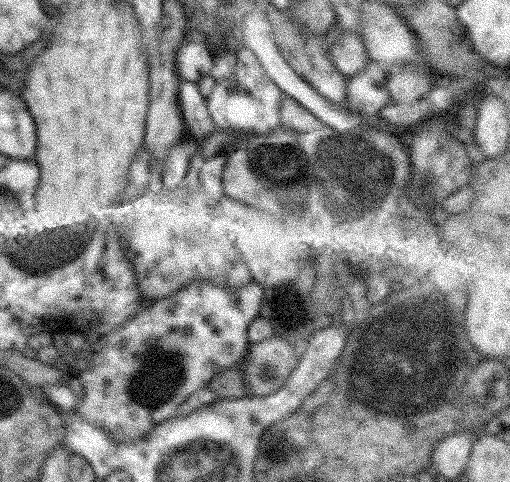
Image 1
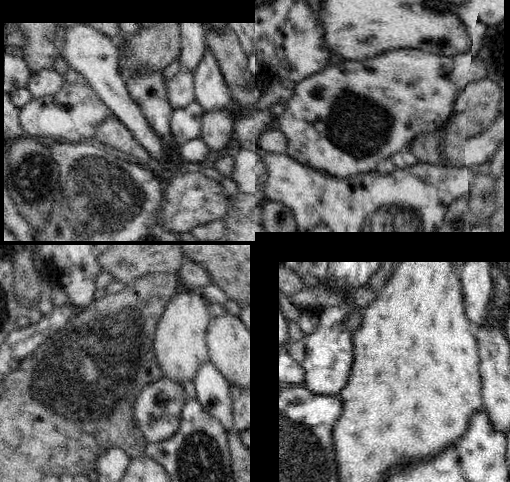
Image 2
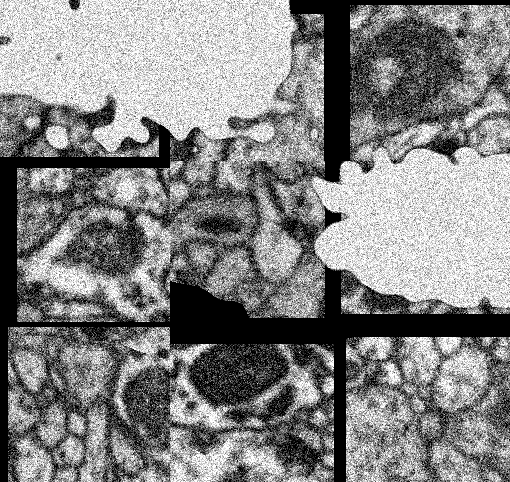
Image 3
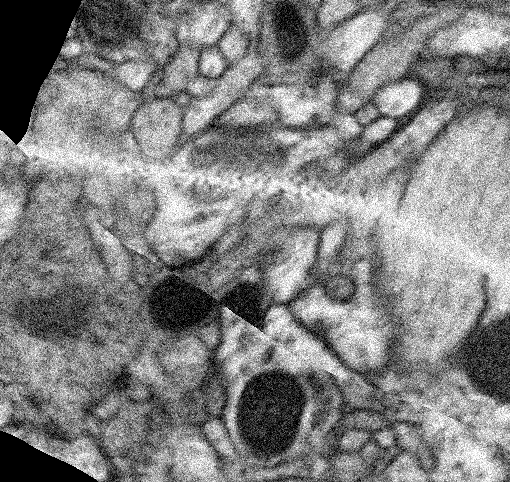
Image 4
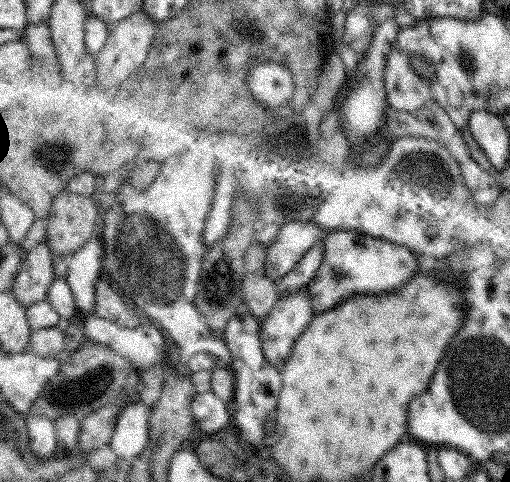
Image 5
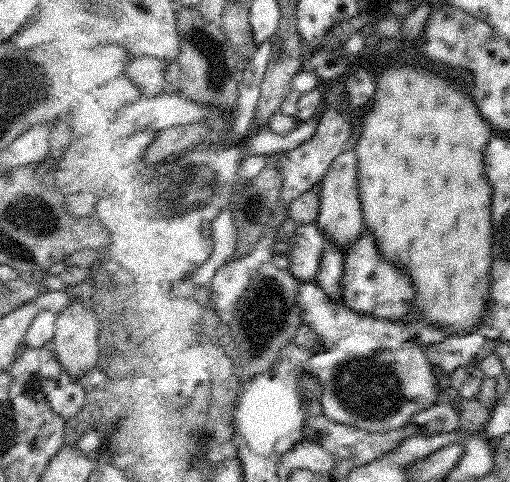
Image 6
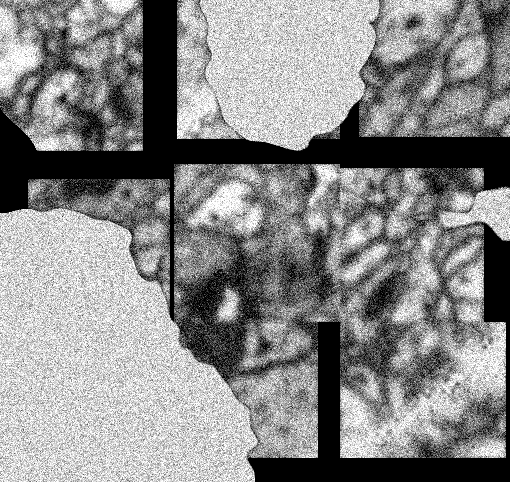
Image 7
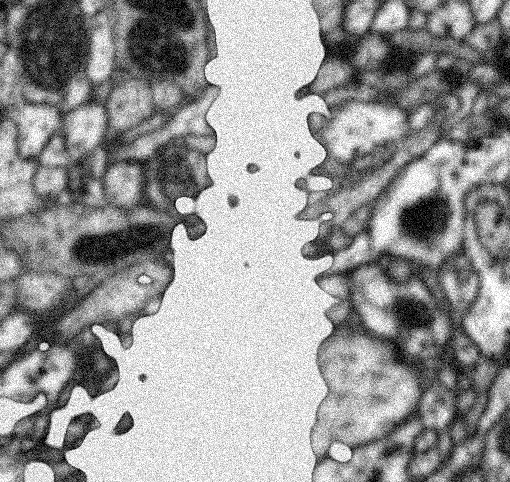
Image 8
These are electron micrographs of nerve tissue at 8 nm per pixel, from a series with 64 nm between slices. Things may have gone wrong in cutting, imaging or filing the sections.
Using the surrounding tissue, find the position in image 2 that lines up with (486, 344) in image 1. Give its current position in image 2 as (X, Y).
(172, 359)

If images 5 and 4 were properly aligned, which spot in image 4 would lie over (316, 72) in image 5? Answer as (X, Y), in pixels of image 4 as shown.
(126, 368)

